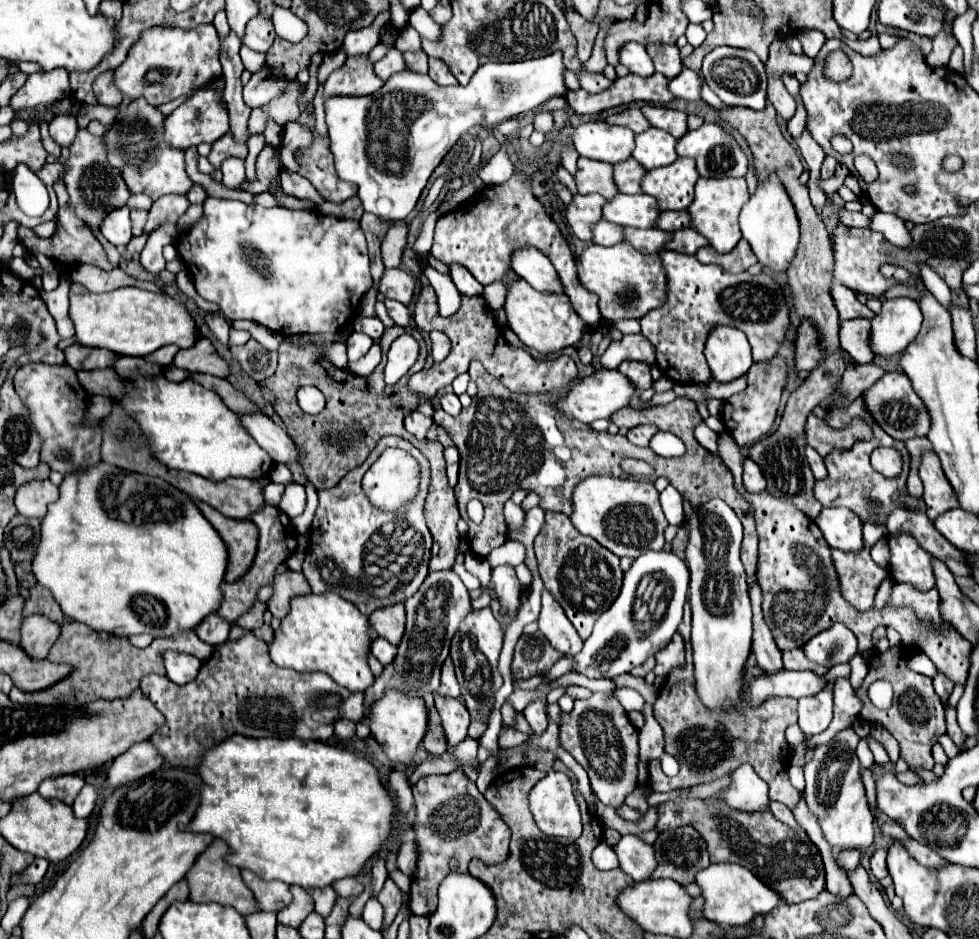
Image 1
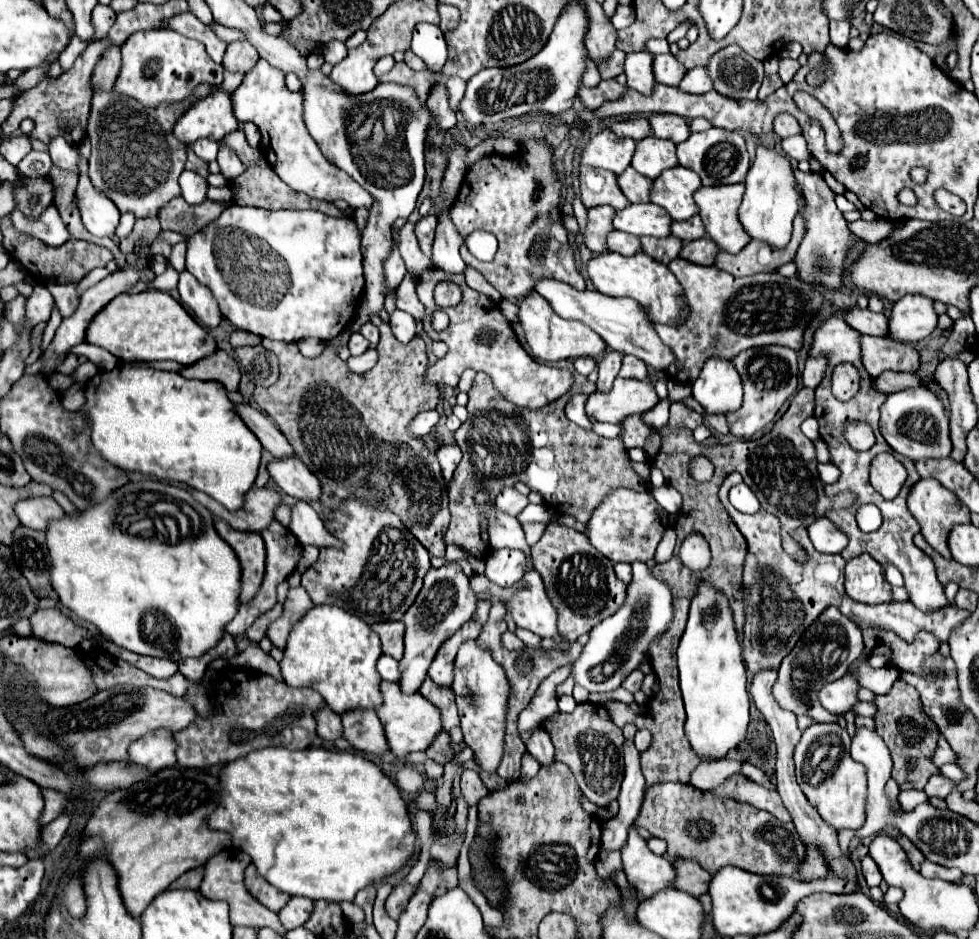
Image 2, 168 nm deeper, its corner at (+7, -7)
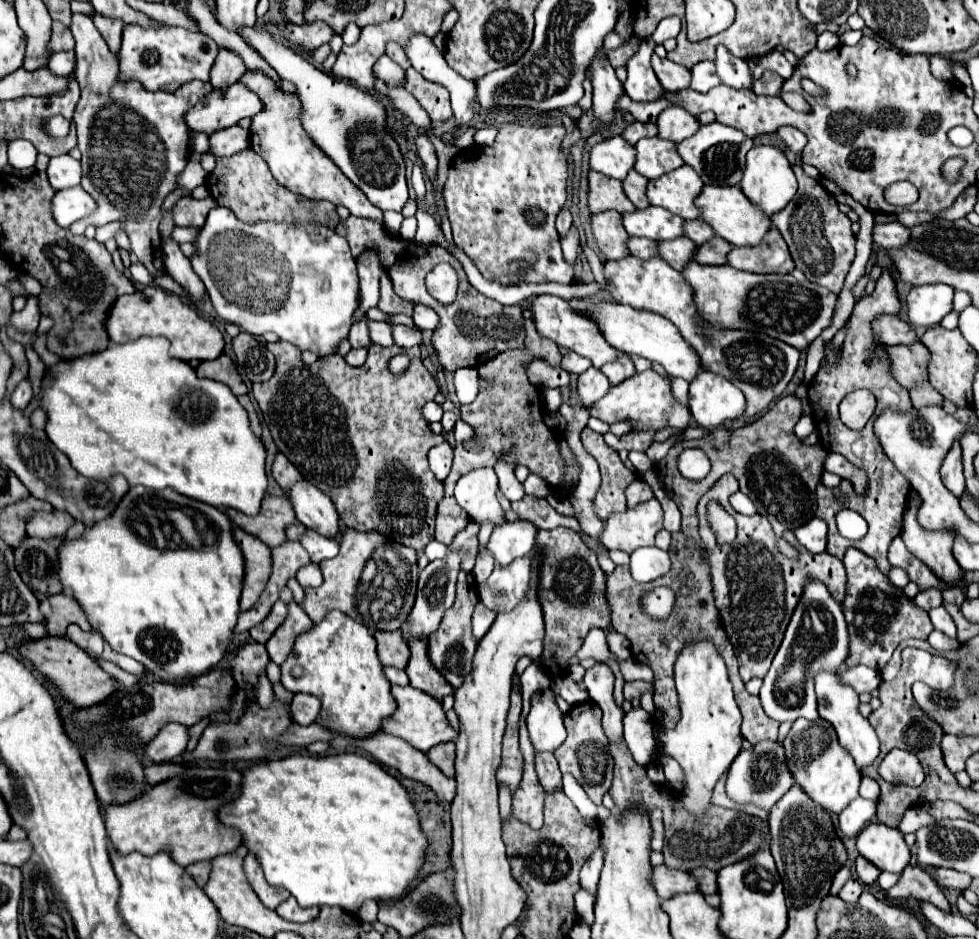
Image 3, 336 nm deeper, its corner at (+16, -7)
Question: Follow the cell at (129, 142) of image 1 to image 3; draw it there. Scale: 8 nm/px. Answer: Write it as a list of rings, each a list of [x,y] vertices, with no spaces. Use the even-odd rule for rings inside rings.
[[[74,14],[74,16],[72,16],[72,34],[74,34],[74,38],[76,38],[76,58],[78,58],[78,66],[76,66],[74,76],[76,76],[76,82],[78,82],[80,90],[82,90],[82,96],[80,96],[80,102],[78,102],[78,110],[74,112],[74,122],[78,124],[78,148],[80,148],[80,152],[82,152],[82,168],[84,168],[82,186],[84,186],[86,192],[90,192],[90,196],[92,196],[94,202],[96,202],[96,210],[94,210],[88,218],[80,220],[76,226],[82,230],[82,228],[88,226],[88,224],[92,224],[92,226],[104,226],[104,224],[110,224],[110,222],[120,222],[122,228],[124,228],[124,232],[126,232],[128,238],[130,238],[130,252],[136,254],[136,258],[150,270],[152,276],[164,276],[164,274],[166,274],[166,268],[164,268],[164,262],[162,262],[158,224],[160,224],[160,218],[162,218],[162,202],[164,202],[164,198],[166,198],[172,190],[176,190],[176,184],[178,184],[176,178],[180,176],[180,172],[186,168],[186,162],[188,162],[188,152],[190,152],[190,128],[188,128],[188,124],[186,124],[186,120],[184,120],[184,114],[188,112],[188,108],[196,106],[206,94],[212,92],[212,84],[194,80],[194,82],[184,84],[184,88],[180,88],[180,90],[176,90],[176,92],[150,92],[150,90],[146,90],[140,82],[134,82],[134,80],[124,82],[124,80],[120,78],[118,54],[110,52],[108,44],[104,42],[104,38],[100,36],[100,32],[96,30],[96,26],[94,26],[94,22],[92,22],[90,16]]]

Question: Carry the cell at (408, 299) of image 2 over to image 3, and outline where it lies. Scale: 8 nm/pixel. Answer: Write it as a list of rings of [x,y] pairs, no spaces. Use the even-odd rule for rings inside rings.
[[[416,304],[414,308],[414,324],[422,330],[434,330],[438,326],[438,314],[422,304]]]

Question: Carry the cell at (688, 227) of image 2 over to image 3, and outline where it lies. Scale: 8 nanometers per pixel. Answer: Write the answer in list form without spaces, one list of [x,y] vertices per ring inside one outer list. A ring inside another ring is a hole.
[[[702,218],[688,220],[688,222],[684,224],[684,234],[686,234],[690,240],[694,240],[698,246],[716,236],[716,232],[714,232]]]

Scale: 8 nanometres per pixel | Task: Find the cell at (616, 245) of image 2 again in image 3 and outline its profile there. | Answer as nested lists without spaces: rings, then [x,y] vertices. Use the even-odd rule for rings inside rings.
[[[630,238],[628,240],[628,248],[630,254],[642,260],[650,260],[654,256],[658,256],[658,242],[656,240],[648,240],[648,238]]]

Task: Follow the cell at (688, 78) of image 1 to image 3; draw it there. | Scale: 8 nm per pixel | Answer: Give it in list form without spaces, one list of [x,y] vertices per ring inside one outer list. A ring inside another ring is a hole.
[[[700,62],[692,68],[692,84],[690,88],[696,92],[708,92],[710,88],[718,86],[720,78],[716,74],[716,66],[712,62]]]

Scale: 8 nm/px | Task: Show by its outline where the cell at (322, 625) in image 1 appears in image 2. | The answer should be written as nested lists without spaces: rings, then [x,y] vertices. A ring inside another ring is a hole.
[[[313,606],[291,628],[279,666],[281,676],[289,686],[317,688],[329,708],[343,714],[355,706],[375,708],[381,702],[381,676],[375,668],[379,656],[379,636],[361,618],[341,610],[339,606]]]

